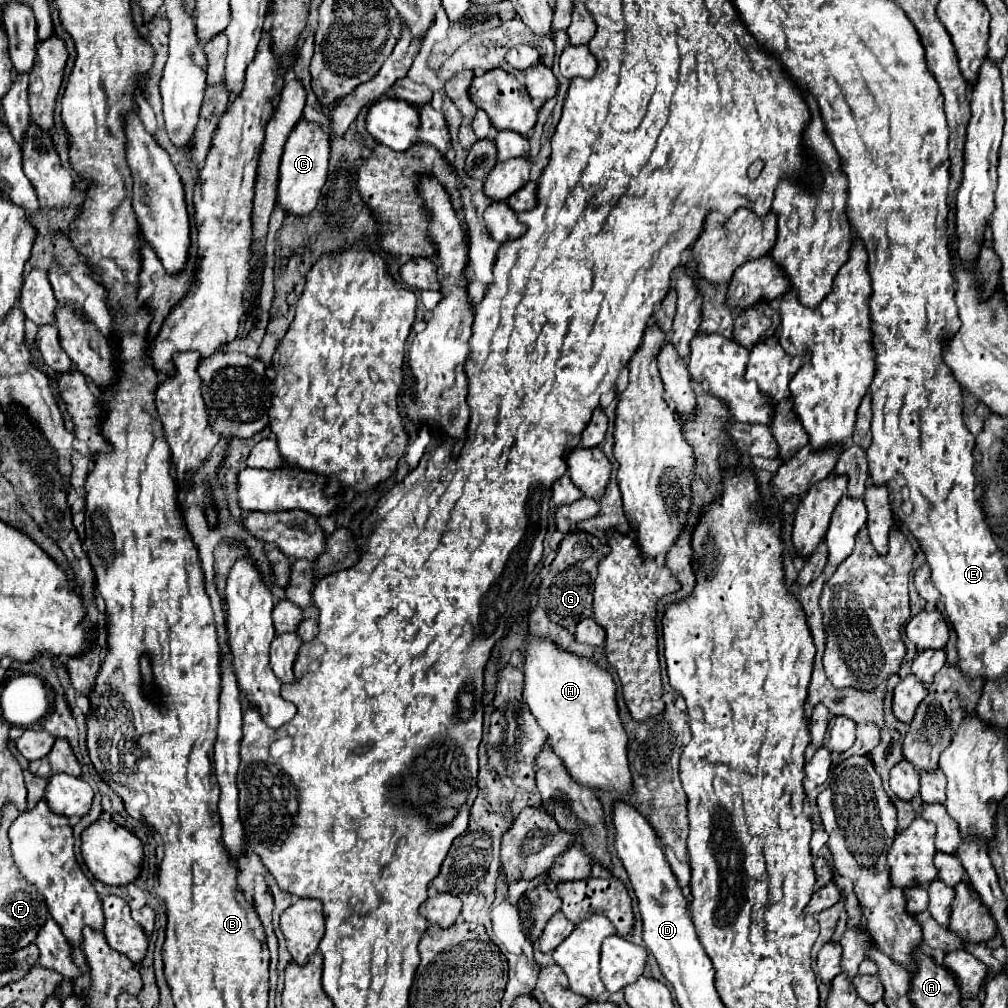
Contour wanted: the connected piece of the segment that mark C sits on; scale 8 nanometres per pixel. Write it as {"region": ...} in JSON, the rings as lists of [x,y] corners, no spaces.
{"region":[[[299,121],[299,125],[291,131],[279,167],[279,183],[277,183],[277,203],[291,217],[307,217],[319,197],[321,189],[327,181],[327,163],[329,163],[329,137],[321,129],[319,123]]]}

